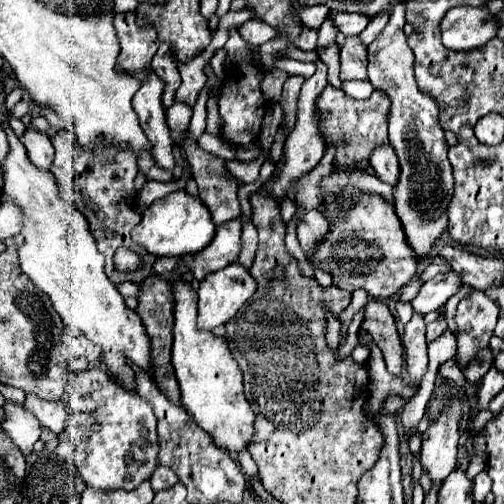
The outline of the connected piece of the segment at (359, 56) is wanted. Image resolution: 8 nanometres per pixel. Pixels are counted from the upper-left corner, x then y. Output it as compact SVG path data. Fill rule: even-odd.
M346 37L346 43L340 51L340 77L342 81L368 81L366 75L366 47L360 43L358 37Z

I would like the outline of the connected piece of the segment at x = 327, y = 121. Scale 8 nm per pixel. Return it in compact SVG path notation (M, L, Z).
M326 87L318 99L318 115L322 125L322 133L326 137L326 145L336 147L336 171L352 171L356 169L356 161L368 159L372 147L388 145L388 97L384 93L374 91L370 99L356 101L346 97L342 91L334 87Z

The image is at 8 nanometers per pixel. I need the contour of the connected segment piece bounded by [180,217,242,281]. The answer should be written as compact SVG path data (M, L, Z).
M242 217L234 221L226 221L216 229L216 237L206 249L202 249L200 253L182 257L180 265L190 267L194 279L202 281L208 273L224 269L226 265L238 259L240 233L242 233Z

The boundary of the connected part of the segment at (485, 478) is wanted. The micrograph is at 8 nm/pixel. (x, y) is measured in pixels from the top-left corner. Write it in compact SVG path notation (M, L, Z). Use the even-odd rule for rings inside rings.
M488 471L478 473L476 479L474 479L474 489L472 489L474 501L476 501L476 503L484 503L484 497L486 497L486 493L490 491L490 487L492 487L492 479L490 479Z

